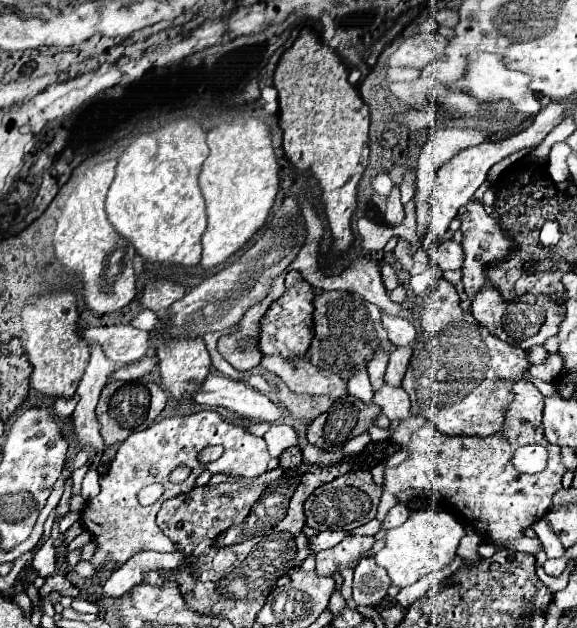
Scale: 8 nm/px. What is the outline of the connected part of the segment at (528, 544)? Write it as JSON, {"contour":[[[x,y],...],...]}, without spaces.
{"contour":[[[520,537],[520,539],[512,539],[512,541],[506,541],[506,547],[508,549],[516,549],[516,551],[526,551],[526,553],[532,553],[536,555],[540,549],[542,549],[542,543],[538,537],[530,539],[530,537]]]}

